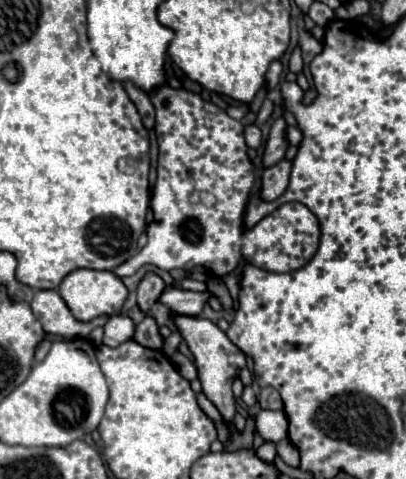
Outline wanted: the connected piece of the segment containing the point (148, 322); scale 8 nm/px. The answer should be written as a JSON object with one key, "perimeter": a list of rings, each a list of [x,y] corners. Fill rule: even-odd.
{"perimeter":[[[146,316],[138,326],[136,332],[132,336],[134,342],[138,342],[144,348],[152,348],[152,350],[160,350],[162,348],[162,336],[158,334],[158,326],[154,322],[154,318]]]}

